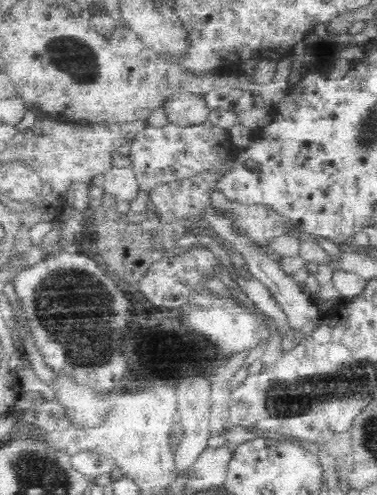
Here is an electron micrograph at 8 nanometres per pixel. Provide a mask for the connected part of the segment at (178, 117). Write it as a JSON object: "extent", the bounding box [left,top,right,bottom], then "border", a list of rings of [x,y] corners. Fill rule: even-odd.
{"extent":[165,94,209,126],"border":[[[189,94],[189,96],[183,98],[183,102],[181,100],[171,100],[165,118],[177,125],[190,126],[205,122],[209,113],[209,107],[203,96]]]}

